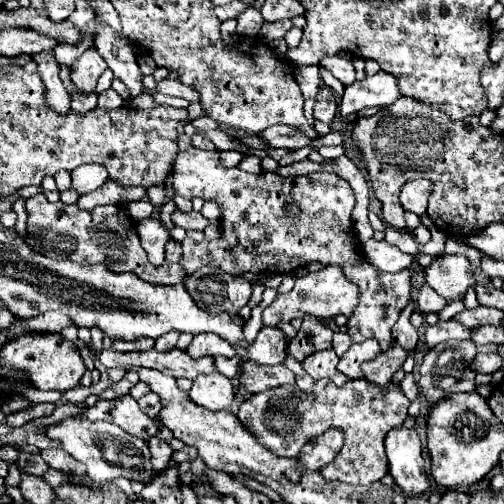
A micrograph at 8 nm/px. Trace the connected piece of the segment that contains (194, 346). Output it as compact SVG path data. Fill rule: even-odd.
M202 332L202 334L194 336L192 344L188 346L188 354L192 358L200 358L200 356L226 356L226 358L232 358L236 354L236 350L224 338L220 338L218 334Z

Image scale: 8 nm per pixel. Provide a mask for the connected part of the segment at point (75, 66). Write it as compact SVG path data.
M92 46L84 51L71 66L72 71L79 71L79 89L95 91L99 77L106 70L107 64L97 50Z

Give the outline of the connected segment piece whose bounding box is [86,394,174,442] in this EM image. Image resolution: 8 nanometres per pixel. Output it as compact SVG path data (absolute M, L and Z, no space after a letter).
M130 394L112 398L112 400L98 400L96 406L86 410L86 418L92 422L96 422L96 420L112 422L112 424L120 426L124 432L140 436L142 440L160 436L162 440L170 442L174 438L172 432L168 432L168 428L164 428L158 418L146 416Z

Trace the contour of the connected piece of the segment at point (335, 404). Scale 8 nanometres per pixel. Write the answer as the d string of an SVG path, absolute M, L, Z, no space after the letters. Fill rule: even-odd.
M318 380L312 392L304 392L298 386L272 388L268 392L252 394L242 402L238 418L252 432L252 436L264 444L270 452L294 458L308 438L318 436L330 426L342 428L346 434L344 446L336 460L324 466L320 472L326 480L340 480L346 484L370 484L382 480L388 474L388 456L384 452L384 436L390 428L400 426L408 416L408 398L402 390L390 384L384 392L368 380L352 380L344 386L336 386L332 380Z

